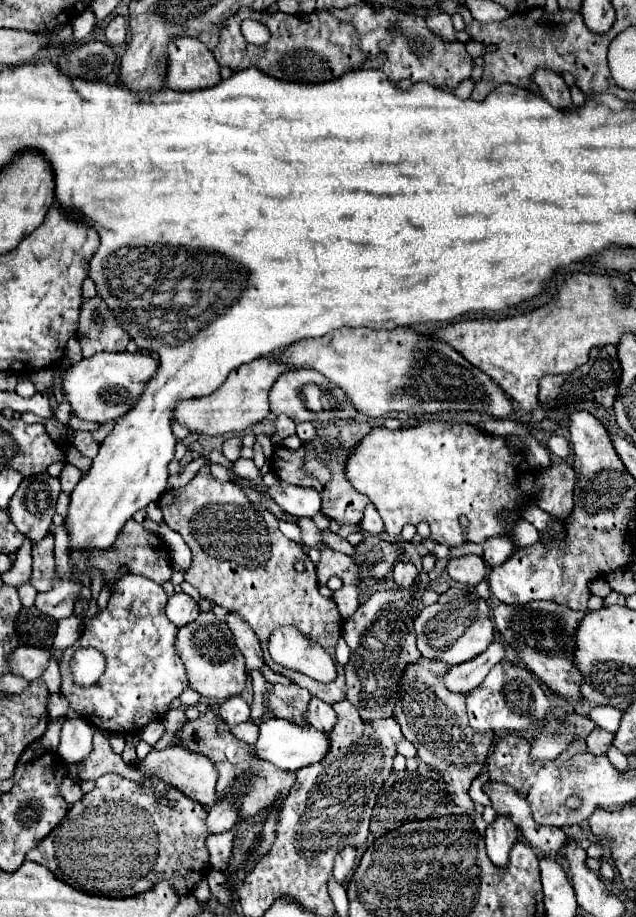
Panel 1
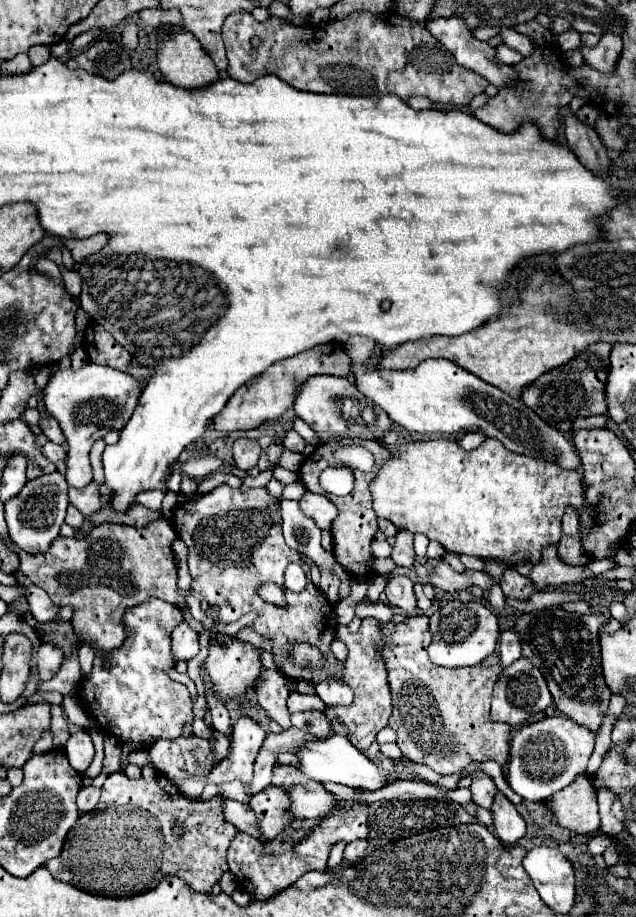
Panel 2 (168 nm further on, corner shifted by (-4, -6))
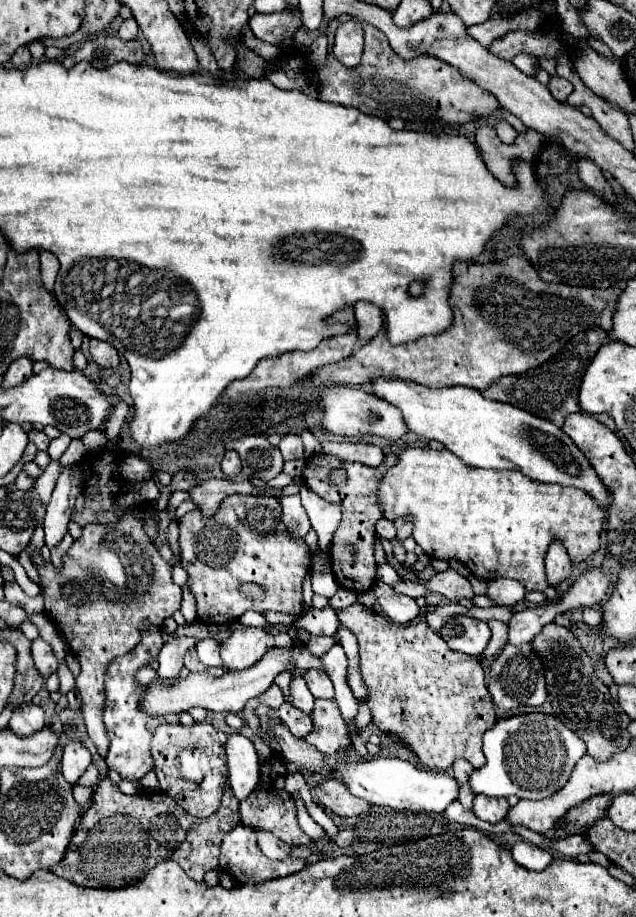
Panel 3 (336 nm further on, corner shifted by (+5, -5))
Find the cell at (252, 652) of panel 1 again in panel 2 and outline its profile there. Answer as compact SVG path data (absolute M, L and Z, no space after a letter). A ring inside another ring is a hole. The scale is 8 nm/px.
M267 668L261 670L261 676L263 676L263 682L255 690L261 708L281 728L291 728L291 720L289 720L291 714L287 710L287 696L289 696L287 680L277 670L267 670Z

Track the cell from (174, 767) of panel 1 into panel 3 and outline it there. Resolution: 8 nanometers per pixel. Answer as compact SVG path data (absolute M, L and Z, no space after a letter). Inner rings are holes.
M254 829L256 839L258 839L258 847L262 849L262 853L270 859L284 859L290 853L290 847L286 843L282 843L278 837L270 835L270 831L262 831L262 829Z

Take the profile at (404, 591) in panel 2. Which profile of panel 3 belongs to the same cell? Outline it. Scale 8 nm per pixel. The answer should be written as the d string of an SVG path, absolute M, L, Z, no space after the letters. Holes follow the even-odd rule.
M376 581L370 591L376 595L382 611L396 623L408 623L420 613L420 607L416 605L416 601L408 595L396 593L392 585Z

